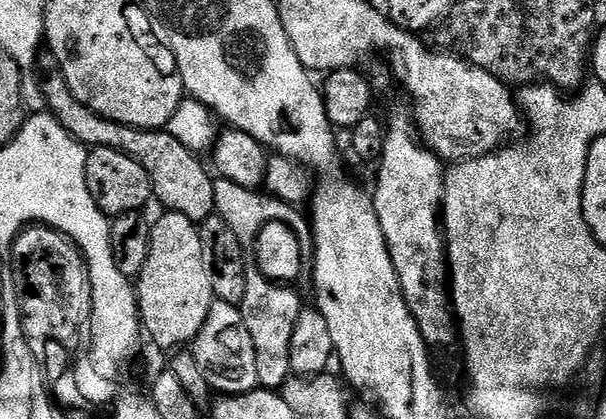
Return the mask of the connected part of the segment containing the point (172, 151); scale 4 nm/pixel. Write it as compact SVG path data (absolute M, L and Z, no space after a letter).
M49 52L44 53L37 63L38 69L44 70L47 75L43 78L43 98L47 101L46 109L51 115L66 128L78 142L90 148L93 146L108 146L114 150L120 150L126 154L131 154L145 168L145 172L149 172L149 180L154 197L159 198L159 202L172 214L180 214L185 216L191 222L196 224L204 222L211 214L215 213L214 206L214 184L216 179L213 177L212 171L199 163L200 155L194 150L185 148L185 144L181 144L181 140L174 138L166 129L161 130L139 130L135 126L122 126L108 118L102 118L97 112L90 110L85 104L81 104L81 100L77 100L77 96L71 94L71 89L63 74L59 70L59 61Z

